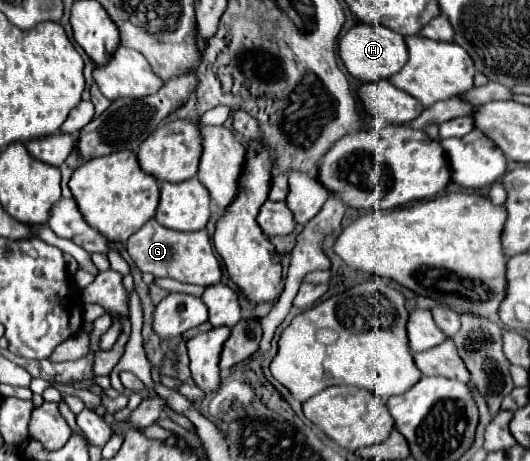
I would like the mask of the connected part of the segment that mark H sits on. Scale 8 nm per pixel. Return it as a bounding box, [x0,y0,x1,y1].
[339,24,407,84]

